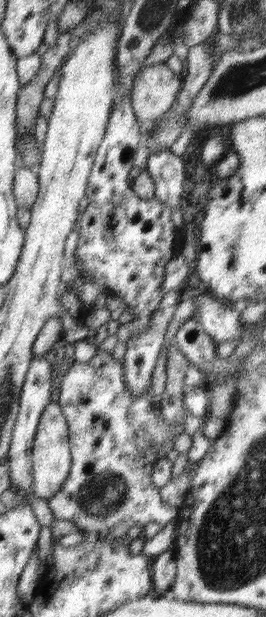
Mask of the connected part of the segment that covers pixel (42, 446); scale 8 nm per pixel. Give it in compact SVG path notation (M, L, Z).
M51 402L43 411L38 429L32 444L32 492L42 499L50 499L65 482L71 468L70 442L68 441L68 424L59 406L59 403Z

